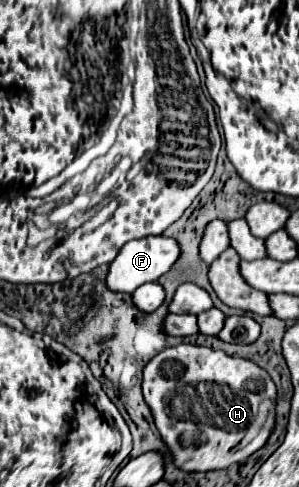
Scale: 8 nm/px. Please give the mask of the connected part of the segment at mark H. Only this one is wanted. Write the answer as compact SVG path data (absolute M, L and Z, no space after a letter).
M189 343L163 349L149 363L145 363L141 389L175 467L183 471L213 471L239 463L265 445L275 425L277 391L271 377L253 361L229 357L223 351Z

